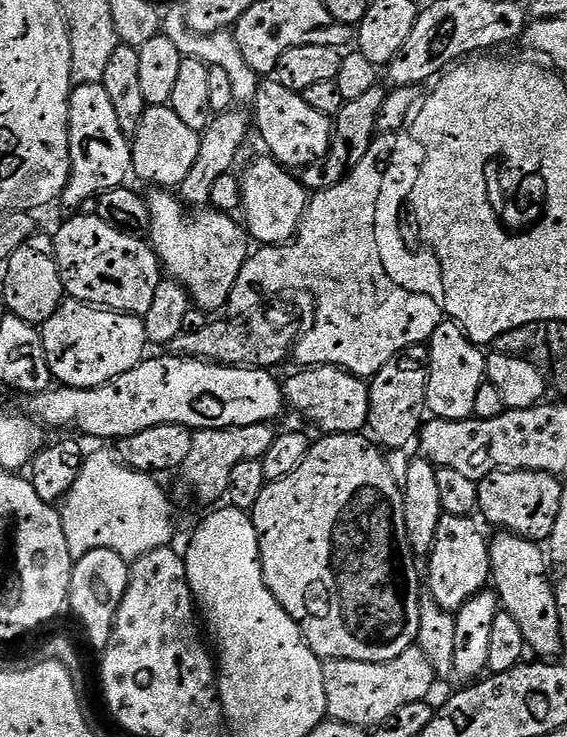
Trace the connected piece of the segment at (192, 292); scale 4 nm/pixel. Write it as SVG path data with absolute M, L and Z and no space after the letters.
M152 190L147 193L148 209L152 219L150 247L156 253L160 267L171 279L188 291L191 303L196 304L208 314L216 314L220 307L232 299L234 282L238 282L238 274L242 274L242 266L250 255L250 237L245 225L235 215L215 210L189 210L179 195L168 190Z

